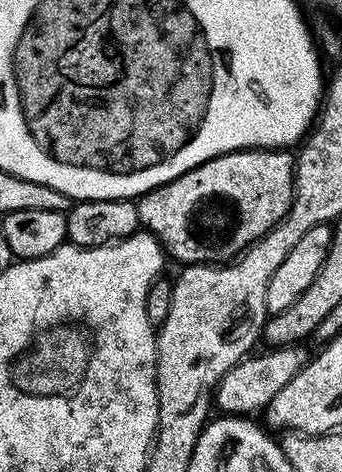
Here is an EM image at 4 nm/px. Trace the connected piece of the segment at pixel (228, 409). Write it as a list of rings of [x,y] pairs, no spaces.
[[[274,346],[266,350],[270,352],[262,352],[259,356],[251,354],[232,366],[232,370],[222,375],[212,393],[217,411],[243,418],[253,417],[253,412],[261,413],[272,402],[272,398],[276,398],[276,394],[280,394],[280,390],[284,390],[284,386],[288,386],[288,382],[292,382],[292,378],[296,378],[298,371],[306,365],[308,353],[304,349],[302,346]]]

